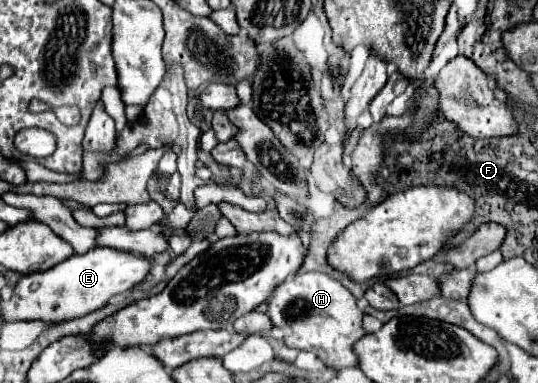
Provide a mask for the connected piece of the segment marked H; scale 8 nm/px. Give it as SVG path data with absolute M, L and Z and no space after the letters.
M295 273L289 275L283 283L273 289L273 295L267 301L267 313L273 325L285 331L285 345L295 349L305 349L315 353L329 367L357 367L357 357L353 345L365 335L363 331L363 311L357 309L355 297L331 275L327 273Z

